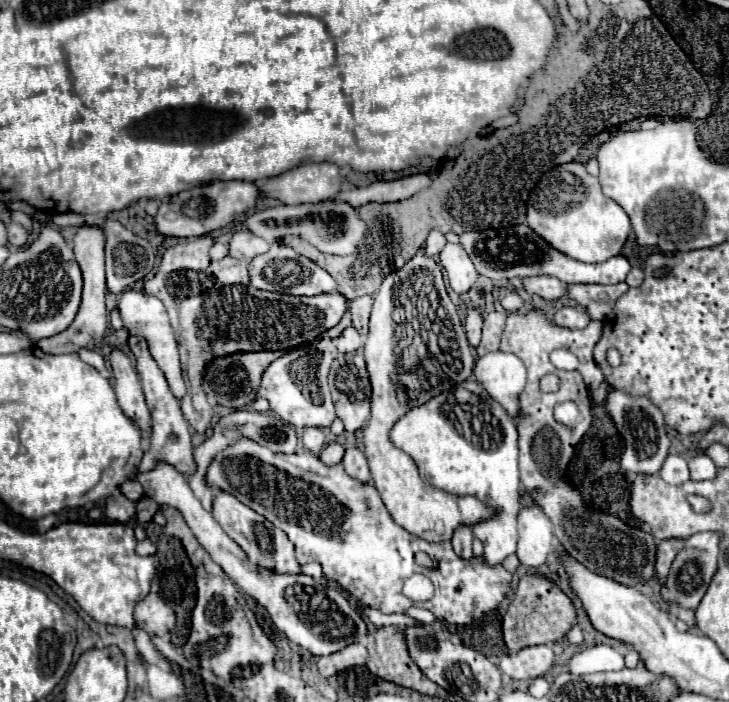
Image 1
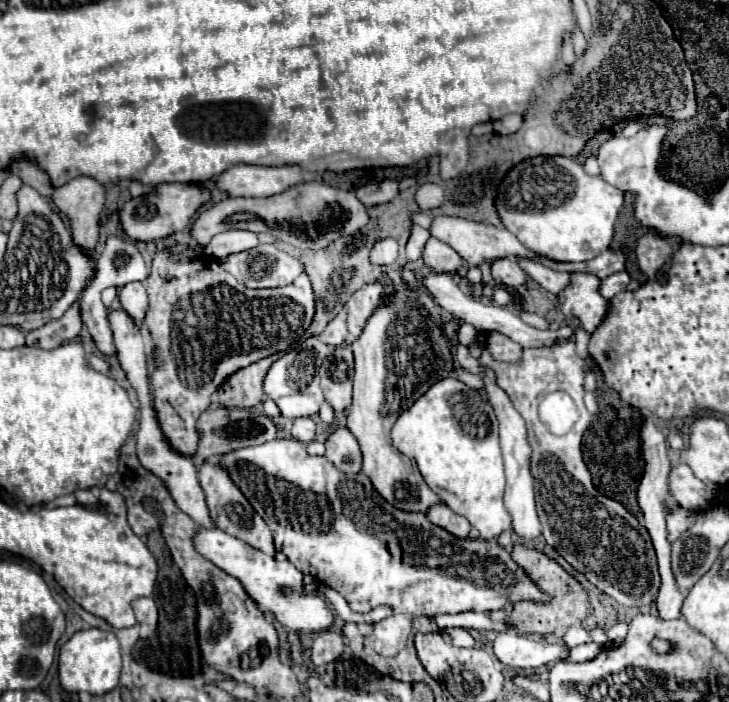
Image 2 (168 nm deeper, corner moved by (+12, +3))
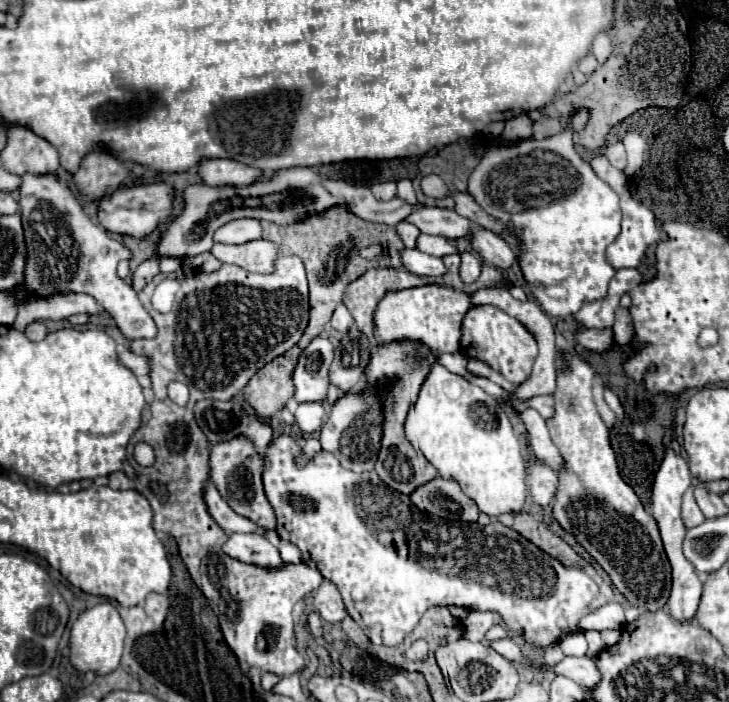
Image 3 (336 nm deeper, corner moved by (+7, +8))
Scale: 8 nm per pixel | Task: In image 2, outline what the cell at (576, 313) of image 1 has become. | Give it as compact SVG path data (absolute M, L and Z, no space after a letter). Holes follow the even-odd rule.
M522 313L520 319L528 325L532 325L532 327L536 327L536 329L550 329L550 323L544 317L536 315L536 313Z

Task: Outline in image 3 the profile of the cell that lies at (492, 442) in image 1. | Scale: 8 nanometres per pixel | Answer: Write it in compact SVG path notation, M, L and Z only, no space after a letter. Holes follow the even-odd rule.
M433 364L417 402L407 414L405 432L407 440L415 448L419 446L439 476L455 478L481 512L499 516L503 512L517 514L523 510L527 498L525 448L513 432L511 420L499 400L479 386L449 372L441 364Z

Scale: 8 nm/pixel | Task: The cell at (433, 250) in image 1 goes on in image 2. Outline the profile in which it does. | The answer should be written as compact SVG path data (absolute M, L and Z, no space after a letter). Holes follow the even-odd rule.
M420 225L412 227L412 235L410 235L408 245L406 245L406 257L408 257L408 261L416 261L422 255L424 245L426 245L428 239L430 239L430 231L428 229L422 229Z

